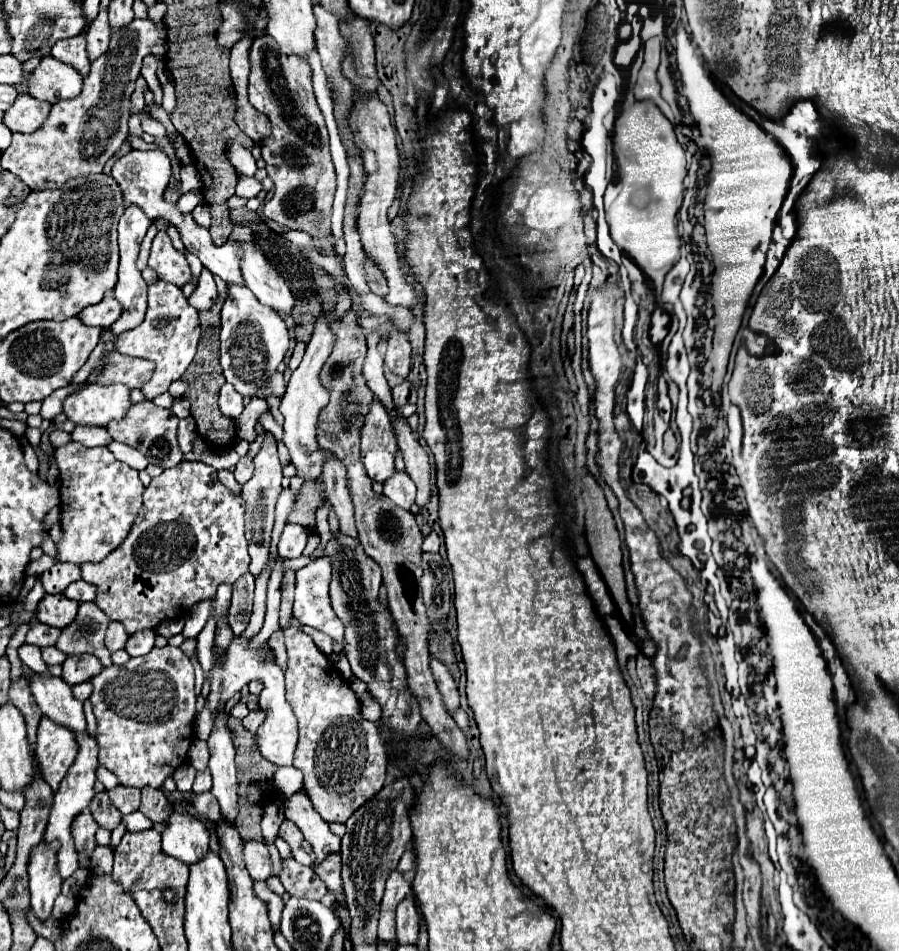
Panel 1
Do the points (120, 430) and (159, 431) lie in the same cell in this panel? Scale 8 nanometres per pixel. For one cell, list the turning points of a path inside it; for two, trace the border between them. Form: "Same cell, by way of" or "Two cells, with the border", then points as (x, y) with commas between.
Same cell, by way of (139, 429)

